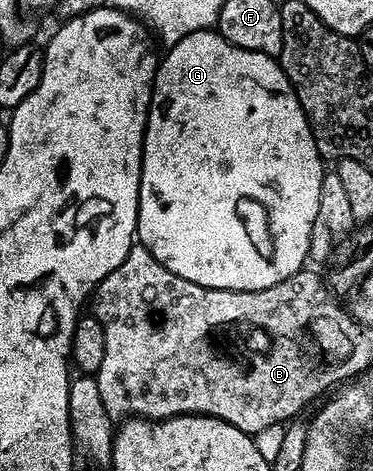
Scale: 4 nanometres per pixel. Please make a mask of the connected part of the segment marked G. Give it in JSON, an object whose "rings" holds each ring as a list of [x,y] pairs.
{"rings":[[[214,28],[197,30],[188,36],[184,36],[184,40],[180,40],[175,46],[169,47],[165,53],[166,55],[164,53],[161,55],[158,70],[154,74],[154,86],[150,90],[150,110],[146,114],[146,131],[144,132],[144,144],[142,145],[142,171],[140,172],[140,196],[138,197],[137,241],[144,248],[148,248],[148,252],[152,257],[160,264],[164,264],[164,268],[168,268],[168,272],[172,272],[184,280],[192,280],[192,284],[200,284],[205,290],[243,290],[244,292],[252,292],[253,290],[272,288],[272,284],[280,284],[280,280],[288,280],[288,276],[300,272],[307,265],[310,258],[312,224],[316,224],[316,212],[320,212],[320,184],[324,173],[324,167],[322,167],[324,166],[324,160],[316,148],[316,140],[312,136],[308,120],[300,108],[300,100],[296,96],[294,85],[290,83],[288,76],[282,71],[282,64],[277,57],[264,52],[252,52],[248,48],[236,48],[236,44],[224,40],[224,36]]]}

